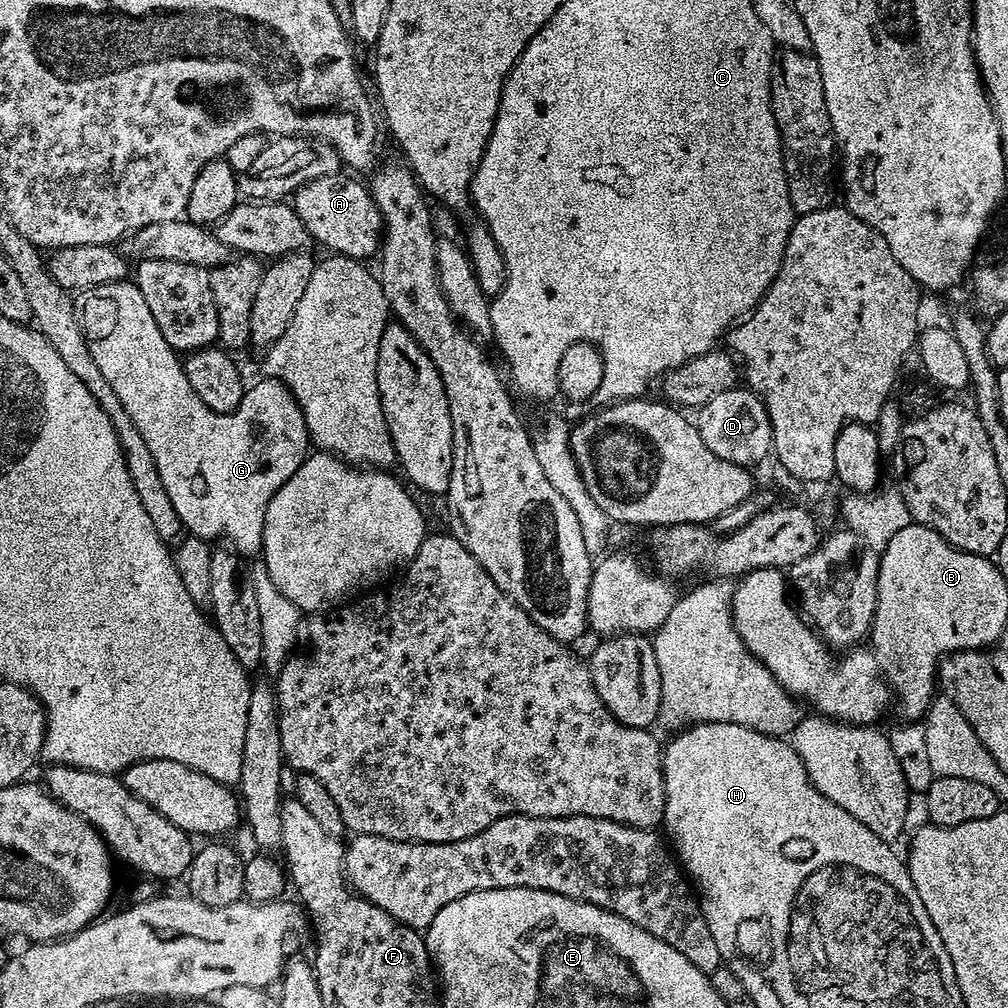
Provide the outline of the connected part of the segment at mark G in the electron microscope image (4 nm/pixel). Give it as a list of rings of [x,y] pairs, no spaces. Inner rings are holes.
[[[121,282],[98,285],[96,288],[85,291],[82,298],[84,298],[84,304],[82,300],[78,308],[78,315],[80,326],[84,330],[84,337],[90,346],[90,354],[94,354],[94,362],[98,365],[98,370],[102,370],[102,375],[105,376],[106,382],[110,382],[110,386],[114,386],[114,394],[118,394],[122,406],[126,406],[126,414],[130,414],[134,426],[138,426],[138,431],[142,433],[142,439],[146,441],[146,447],[150,450],[150,454],[154,454],[154,463],[158,466],[158,475],[162,477],[162,486],[166,486],[166,494],[170,494],[170,502],[174,502],[174,510],[178,510],[178,518],[181,525],[191,535],[203,540],[227,542],[235,551],[240,553],[241,557],[255,557],[264,547],[264,519],[266,518],[266,506],[270,502],[270,498],[274,498],[274,494],[279,488],[297,472],[302,466],[302,462],[307,460],[310,455],[308,427],[292,391],[278,379],[260,378],[260,381],[253,388],[251,385],[245,391],[242,402],[233,412],[215,412],[210,410],[210,406],[206,406],[206,402],[202,402],[202,398],[198,398],[198,394],[194,394],[194,389],[191,388],[190,382],[186,382],[186,374],[184,373],[181,357],[163,338],[162,330],[158,328],[158,323],[154,320],[150,308],[146,304],[146,299],[142,296],[142,291],[136,287],[135,283]]]

